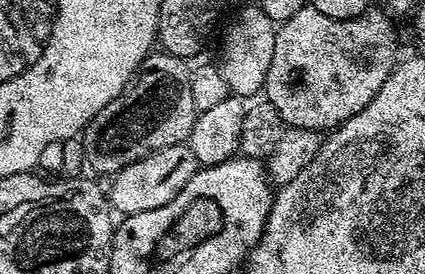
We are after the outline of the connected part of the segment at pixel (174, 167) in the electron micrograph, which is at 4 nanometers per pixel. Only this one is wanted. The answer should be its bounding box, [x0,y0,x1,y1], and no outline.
[106,144,197,215]

